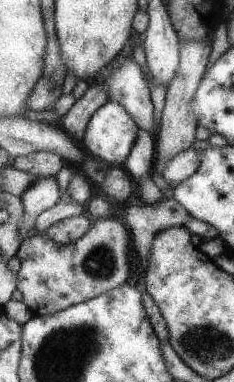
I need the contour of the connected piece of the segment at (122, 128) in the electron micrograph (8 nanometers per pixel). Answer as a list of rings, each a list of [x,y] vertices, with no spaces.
[[[106,101],[88,121],[82,139],[87,157],[122,167],[135,145],[138,130],[122,105]]]

